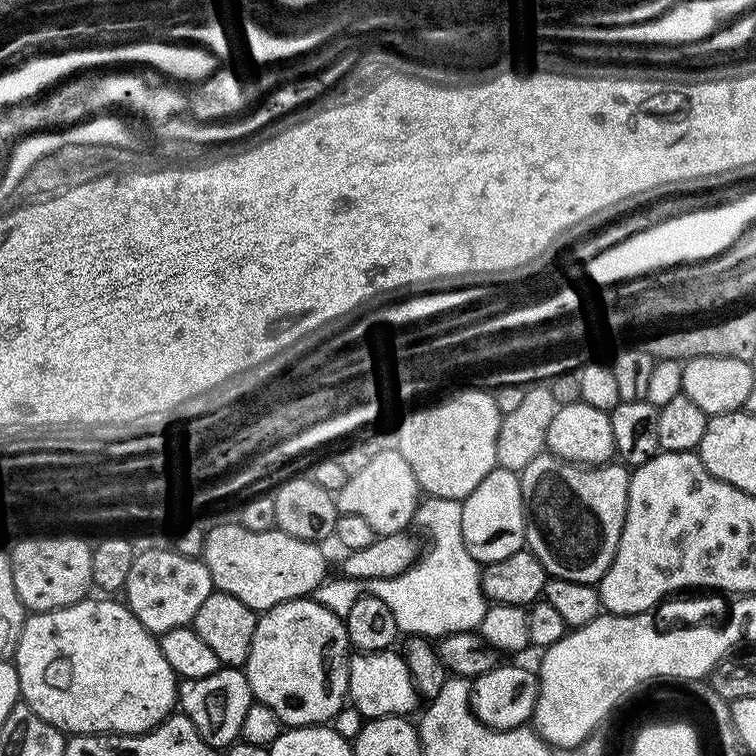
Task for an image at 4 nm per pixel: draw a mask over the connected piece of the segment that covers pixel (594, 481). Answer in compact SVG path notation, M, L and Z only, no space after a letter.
M542 454L518 475L524 499L527 551L542 562L553 580L599 585L618 550L628 505L629 469L620 462L574 464Z

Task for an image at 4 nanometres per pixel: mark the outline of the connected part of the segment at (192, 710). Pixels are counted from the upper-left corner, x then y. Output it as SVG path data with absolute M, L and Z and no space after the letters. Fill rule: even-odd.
M221 666L214 674L206 674L206 678L194 678L184 680L178 688L178 708L190 722L194 722L194 730L211 748L217 750L227 749L228 745L237 743L240 740L242 721L246 718L246 710L250 710L253 704L252 691L248 676L243 670L236 666Z

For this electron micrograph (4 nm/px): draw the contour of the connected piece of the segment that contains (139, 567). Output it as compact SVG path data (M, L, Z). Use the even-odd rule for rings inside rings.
M148 548L145 552L137 551L130 574L126 574L122 596L134 618L142 622L145 630L159 634L189 627L195 621L202 602L206 602L213 590L210 570L204 565L203 559L183 556L179 550L172 549L171 552L168 548Z

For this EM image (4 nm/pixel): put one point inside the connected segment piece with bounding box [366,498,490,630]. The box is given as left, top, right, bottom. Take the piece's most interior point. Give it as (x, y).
(445, 582)

